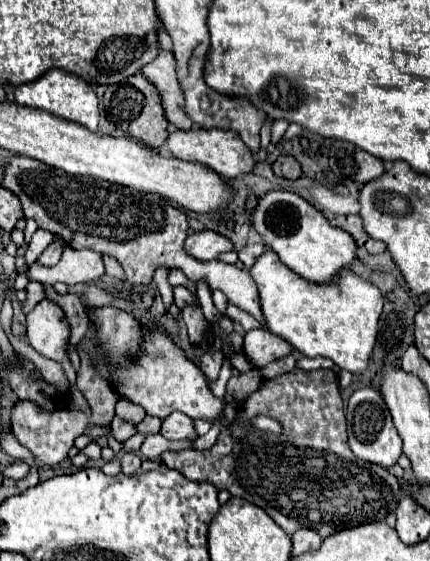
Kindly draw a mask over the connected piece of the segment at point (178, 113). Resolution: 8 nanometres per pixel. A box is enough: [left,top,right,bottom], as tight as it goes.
[142,51,192,129]

